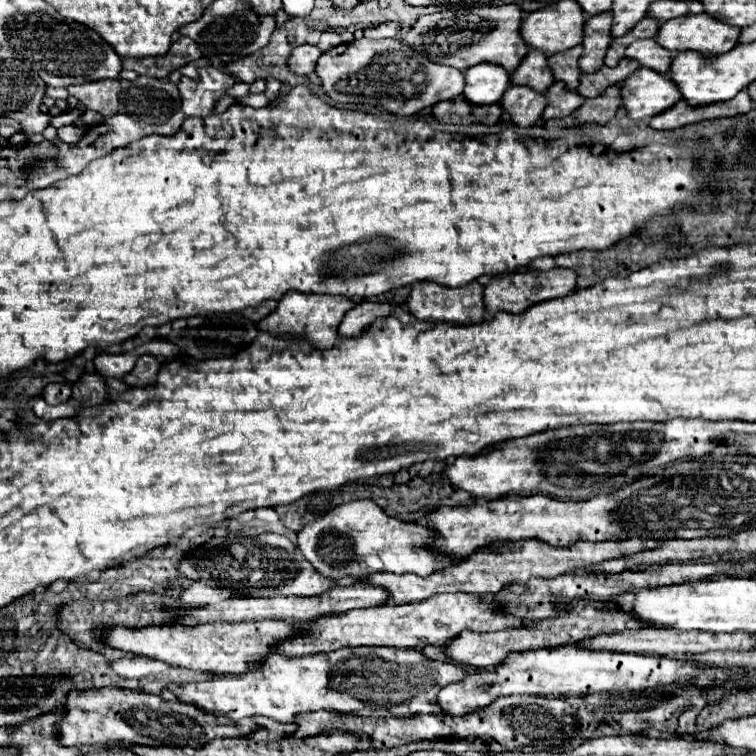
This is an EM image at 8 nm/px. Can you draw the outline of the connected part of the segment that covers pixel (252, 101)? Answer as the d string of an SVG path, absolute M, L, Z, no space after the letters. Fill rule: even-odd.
M249 94L245 98L237 98L235 102L243 104L243 106L253 106L253 108L261 108L261 106L269 104L269 100L265 98L265 94Z

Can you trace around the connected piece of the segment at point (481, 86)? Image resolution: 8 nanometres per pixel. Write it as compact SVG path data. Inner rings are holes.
M477 64L465 70L463 98L475 106L497 104L509 86L511 82L507 70L493 64Z

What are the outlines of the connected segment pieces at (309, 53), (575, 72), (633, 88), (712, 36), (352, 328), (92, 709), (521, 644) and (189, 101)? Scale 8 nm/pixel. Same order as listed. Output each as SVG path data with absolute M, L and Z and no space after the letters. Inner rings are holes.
M295 46L291 56L289 56L289 70L293 70L293 74L299 76L309 76L315 70L315 64L321 56L321 50L317 46Z
M575 46L565 52L557 52L551 58L547 58L547 66L551 68L555 80L561 80L567 90L577 90L579 86L579 56L583 52L583 46Z
M639 68L621 84L621 106L633 120L649 120L681 100L681 94L669 76Z
M689 14L675 20L667 20L659 26L657 42L671 52L695 50L707 56L719 56L737 44L739 28L733 28L721 20L703 14Z
M359 302L355 308L351 308L339 330L339 336L343 338L357 338L361 336L377 318L385 318L385 316L395 316L397 320L401 320L403 324L407 324L411 320L409 312L405 306L391 306L391 304L379 304L379 302Z
M99 688L73 692L67 700L67 716L59 718L59 742L63 746L81 746L81 744L141 744L141 746L205 746L215 738L241 738L259 730L261 726L253 718L243 718L235 724L231 718L209 714L199 706L185 704L177 698L163 698L155 694L119 690L119 688Z
M581 602L581 604L573 604L571 612L567 614L561 614L549 620L531 622L525 628L509 628L509 630L489 632L489 634L477 634L477 632L465 630L461 636L457 636L451 642L451 646L447 646L447 654L461 666L487 668L487 666L497 666L497 662L501 662L501 658L505 658L505 654L511 654L511 652L579 644L585 638L593 638L597 634L615 634L619 630L639 630L639 628L649 628L649 624L641 622L639 618L633 618L633 614L623 614L623 612L613 612L613 610L601 612L593 608L589 602Z
M199 68L199 78L181 78L179 82L179 92L181 92L181 118L189 116L209 116L215 102L225 94L229 86L233 86L235 80L217 70L217 68ZM223 86L223 92L221 92Z

